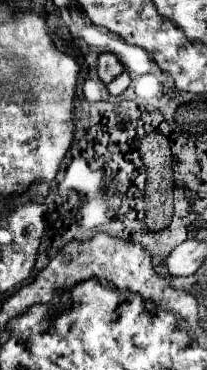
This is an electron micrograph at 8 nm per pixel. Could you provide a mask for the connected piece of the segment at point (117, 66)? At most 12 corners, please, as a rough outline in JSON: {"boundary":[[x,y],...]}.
{"boundary":[[114,53],[98,57],[98,75],[108,85],[124,71]]}

